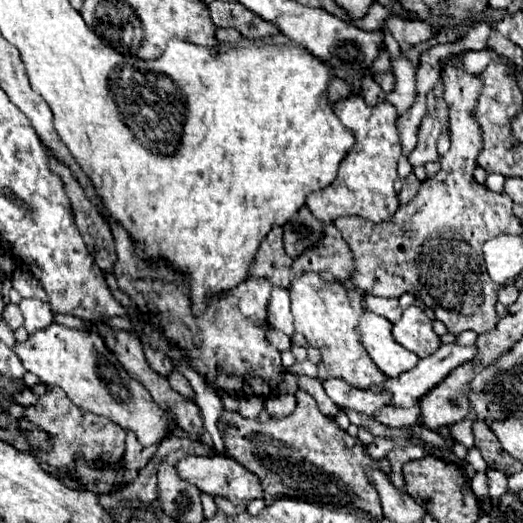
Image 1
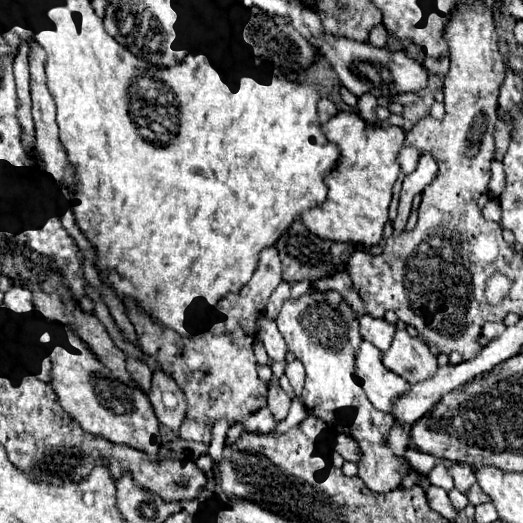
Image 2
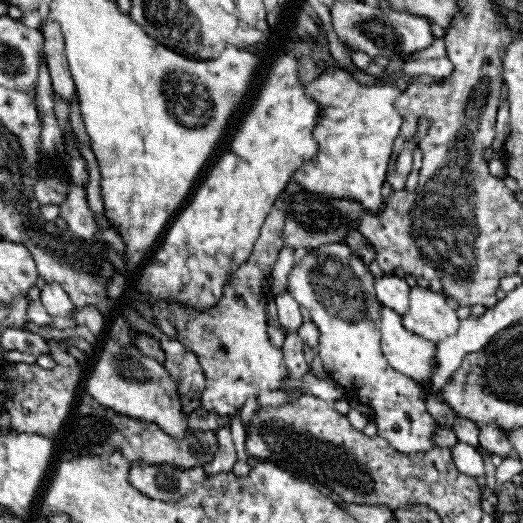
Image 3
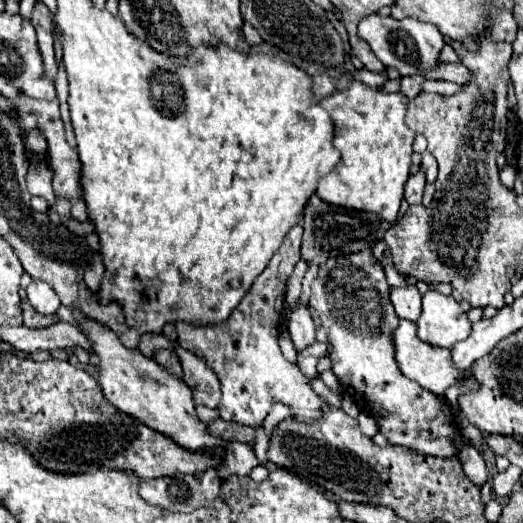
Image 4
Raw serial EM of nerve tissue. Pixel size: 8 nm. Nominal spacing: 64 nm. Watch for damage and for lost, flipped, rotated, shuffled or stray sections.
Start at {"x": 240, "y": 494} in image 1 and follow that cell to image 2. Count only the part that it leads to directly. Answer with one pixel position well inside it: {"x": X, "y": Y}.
{"x": 25, "y": 415}

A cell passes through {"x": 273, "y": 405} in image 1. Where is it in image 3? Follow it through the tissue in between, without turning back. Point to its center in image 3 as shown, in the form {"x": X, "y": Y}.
{"x": 329, "y": 390}

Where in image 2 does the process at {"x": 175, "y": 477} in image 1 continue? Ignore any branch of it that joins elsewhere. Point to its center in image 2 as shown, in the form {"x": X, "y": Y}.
{"x": 138, "y": 507}

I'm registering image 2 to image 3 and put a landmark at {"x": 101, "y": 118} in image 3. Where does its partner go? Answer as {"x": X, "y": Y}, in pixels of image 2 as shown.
{"x": 73, "y": 132}

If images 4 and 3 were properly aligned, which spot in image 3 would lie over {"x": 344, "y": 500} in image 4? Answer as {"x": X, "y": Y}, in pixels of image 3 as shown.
{"x": 331, "y": 494}

